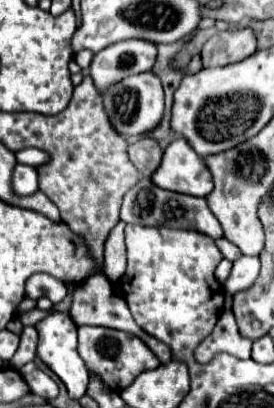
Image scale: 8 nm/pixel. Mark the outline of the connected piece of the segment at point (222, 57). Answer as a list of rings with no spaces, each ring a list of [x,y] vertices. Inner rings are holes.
[[[251,29],[223,31],[205,43],[201,61],[203,67],[225,67],[235,61],[243,61],[243,57],[251,57],[255,51],[255,35]]]

